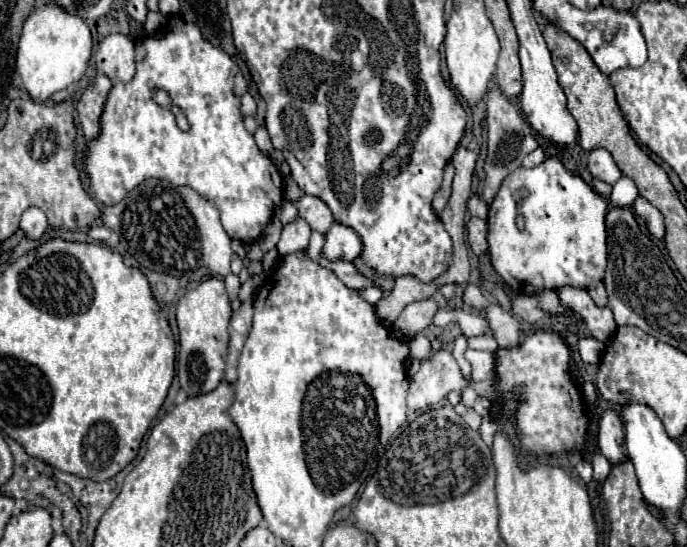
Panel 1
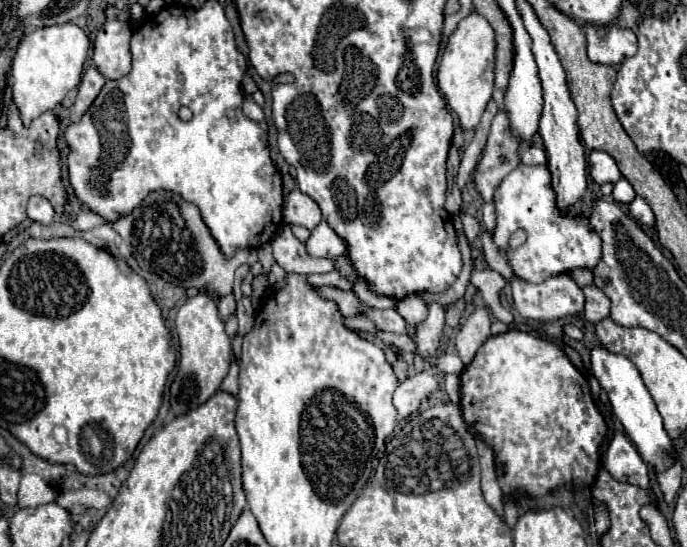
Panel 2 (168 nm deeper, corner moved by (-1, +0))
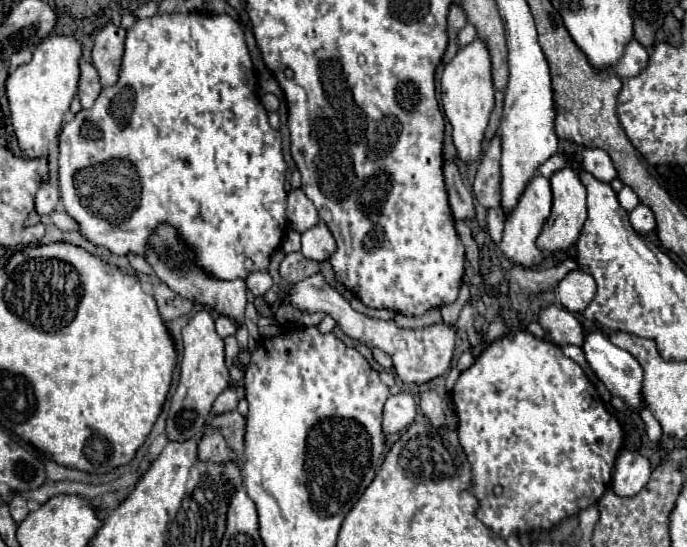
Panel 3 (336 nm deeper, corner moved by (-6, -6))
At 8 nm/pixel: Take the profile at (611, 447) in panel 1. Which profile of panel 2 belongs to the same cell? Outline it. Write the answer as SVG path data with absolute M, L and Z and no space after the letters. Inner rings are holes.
M615 433L615 437L611 439L603 459L603 467L615 481L631 483L643 489L649 487L647 463L641 459L635 445L623 433Z

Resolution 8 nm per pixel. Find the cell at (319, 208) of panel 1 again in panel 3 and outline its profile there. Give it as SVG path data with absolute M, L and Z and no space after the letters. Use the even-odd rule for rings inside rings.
M292 189L288 193L288 221L290 221L290 227L298 233L304 233L312 227L318 225L318 213L316 213L316 207L314 203L304 195L302 189Z

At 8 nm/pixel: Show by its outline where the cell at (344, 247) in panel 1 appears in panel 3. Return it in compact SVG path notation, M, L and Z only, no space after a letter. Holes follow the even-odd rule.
M320 221L310 231L302 233L302 255L312 261L328 261L336 253L336 241L328 227Z

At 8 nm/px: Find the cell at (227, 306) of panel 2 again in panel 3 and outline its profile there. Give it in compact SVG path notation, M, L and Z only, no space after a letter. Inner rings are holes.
M220 315L220 317L216 319L216 331L218 331L218 335L220 335L222 339L228 337L228 335L236 335L236 329L238 329L238 325L236 325L234 319L230 319L230 317L226 317L226 315Z

